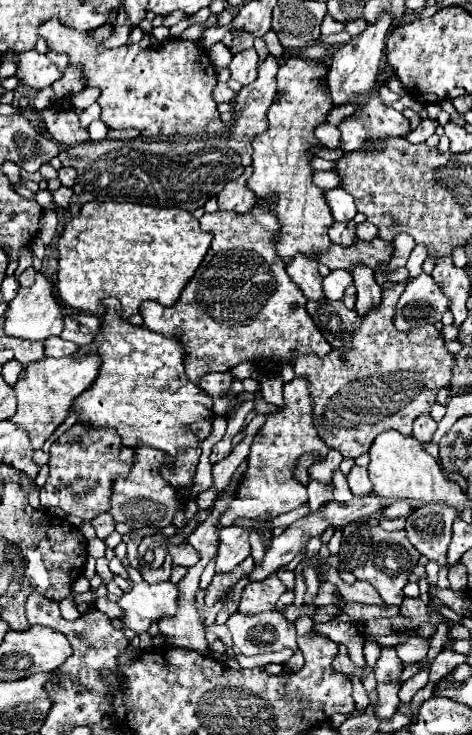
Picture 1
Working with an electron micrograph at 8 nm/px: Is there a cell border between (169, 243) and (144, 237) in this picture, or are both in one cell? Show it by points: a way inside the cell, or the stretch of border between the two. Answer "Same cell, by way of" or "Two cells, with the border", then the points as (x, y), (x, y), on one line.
Same cell, by way of (152, 230), (138, 232)

